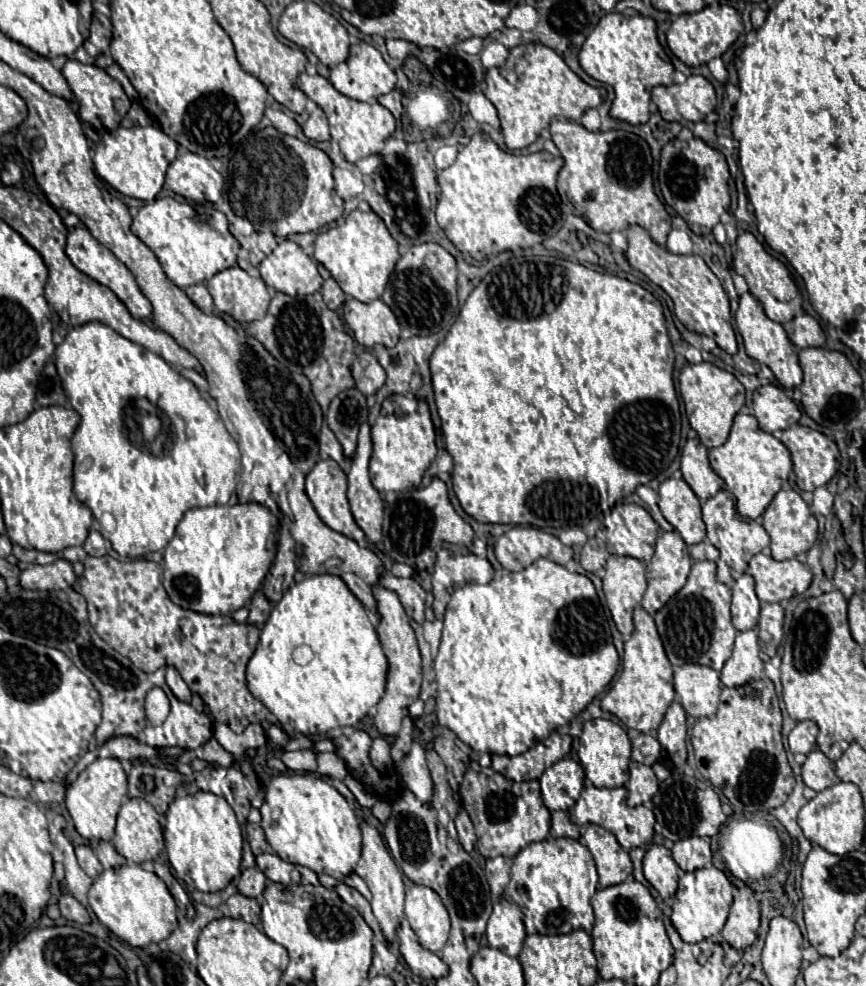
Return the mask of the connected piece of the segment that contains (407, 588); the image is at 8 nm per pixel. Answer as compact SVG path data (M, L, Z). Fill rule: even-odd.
M384 574L382 580L380 580L380 586L384 586L386 590L392 590L398 594L406 614L418 622L418 624L424 624L426 618L424 618L424 598L426 598L426 592L422 590L422 586L412 580L412 578L396 578L392 574Z

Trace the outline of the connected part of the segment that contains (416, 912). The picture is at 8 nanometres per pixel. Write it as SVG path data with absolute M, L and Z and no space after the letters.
M414 884L406 892L406 918L420 944L430 952L440 954L450 932L448 910L440 896L428 886Z

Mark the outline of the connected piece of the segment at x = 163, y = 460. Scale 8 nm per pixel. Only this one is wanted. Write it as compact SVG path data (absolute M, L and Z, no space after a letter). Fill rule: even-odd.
M88 322L88 324L82 324L82 326L76 326L72 328L64 342L60 346L56 346L56 370L58 370L58 376L62 380L62 388L64 388L64 394L66 398L70 400L72 408L80 414L80 424L72 436L72 450L74 450L74 494L76 498L88 506L92 510L94 516L102 516L104 512L110 512L116 520L116 528L114 532L106 532L106 538L112 542L112 548L124 556L124 558L140 558L140 556L146 556L150 552L158 552L162 550L174 536L174 528L176 524L182 520L184 512L190 510L190 508L198 508L198 506L214 506L214 504L228 504L236 484L238 484L238 474L240 474L240 450L238 450L238 444L236 440L228 434L228 430L224 428L224 422L220 420L218 412L214 412L210 408L210 404L200 396L200 392L196 390L196 386L182 378L168 362L164 362L160 356L152 354L150 350L146 350L144 346L138 346L134 342L130 342L128 338L116 334L112 328L108 328L106 324L100 324L100 322ZM142 414L150 414L150 416L160 416L160 422L162 422L162 434L154 440L154 442L148 442L144 438L144 432L142 432Z

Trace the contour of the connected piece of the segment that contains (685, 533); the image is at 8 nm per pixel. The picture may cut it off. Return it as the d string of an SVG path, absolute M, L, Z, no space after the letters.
M666 478L658 488L658 506L664 518L674 526L686 544L698 544L706 538L706 526L700 514L700 500L682 478Z

